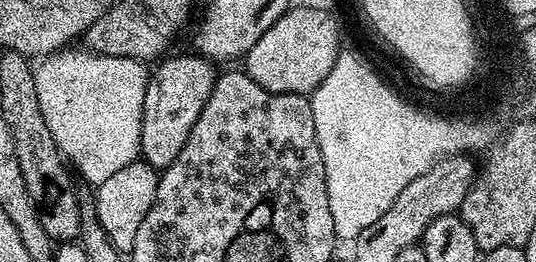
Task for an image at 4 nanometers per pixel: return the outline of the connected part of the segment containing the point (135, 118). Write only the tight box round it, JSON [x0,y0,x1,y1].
[33,46,150,186]

